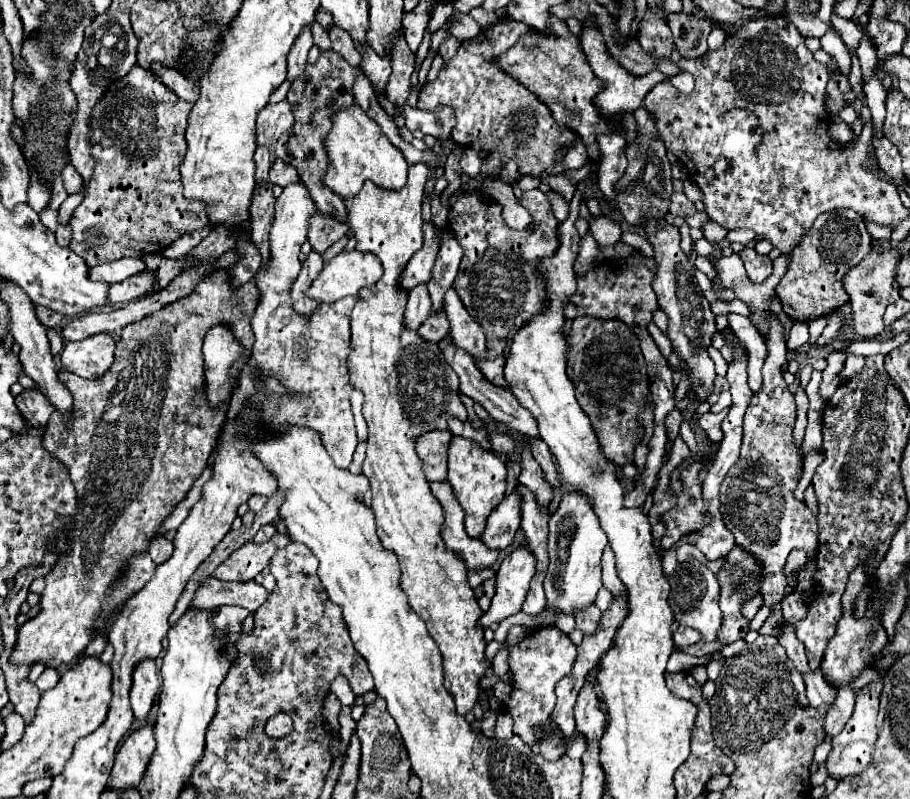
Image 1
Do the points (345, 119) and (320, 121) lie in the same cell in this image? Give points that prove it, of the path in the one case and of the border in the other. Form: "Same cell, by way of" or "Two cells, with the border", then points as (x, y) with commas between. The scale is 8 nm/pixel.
Two cells, with the border (324, 176), (329, 168), (330, 161), (326, 150), (326, 140), (327, 135), (333, 128), (332, 116), (341, 111), (341, 109), (348, 109), (356, 104)

